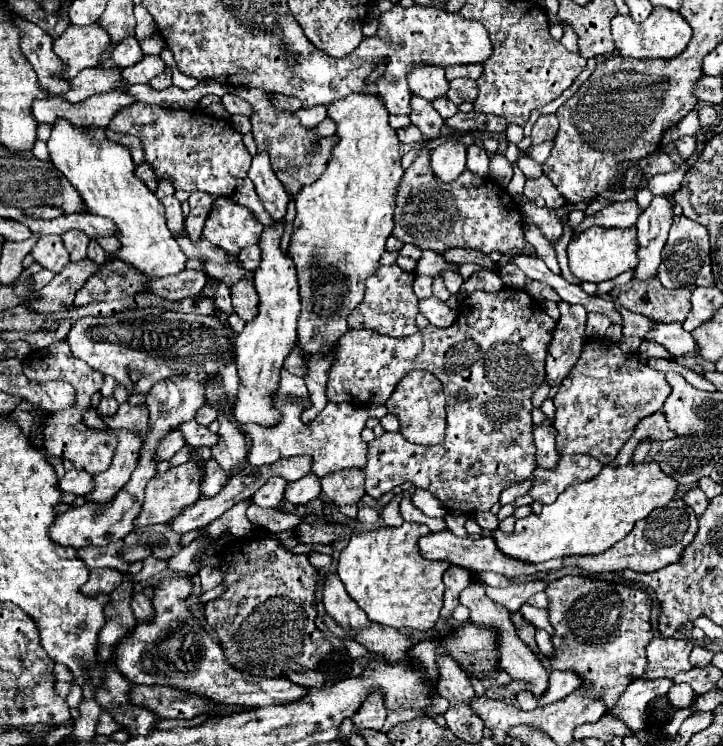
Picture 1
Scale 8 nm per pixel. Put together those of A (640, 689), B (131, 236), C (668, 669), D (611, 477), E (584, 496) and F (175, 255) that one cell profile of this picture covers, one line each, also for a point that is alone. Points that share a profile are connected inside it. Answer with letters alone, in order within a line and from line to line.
A
B F
C
D E

